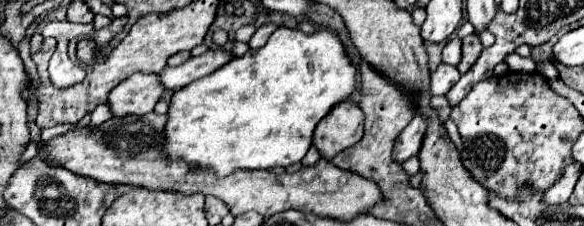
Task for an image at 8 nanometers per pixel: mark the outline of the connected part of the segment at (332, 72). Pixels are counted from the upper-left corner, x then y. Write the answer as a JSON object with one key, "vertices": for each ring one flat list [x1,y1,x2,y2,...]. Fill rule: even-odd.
{"vertices":[[279,27,267,41,265,47,253,51,249,49,249,53,245,53,243,57,235,57,231,59,227,65,223,65,221,69,213,71,213,75,207,75,207,77,201,77,193,83,189,83,187,87,183,87,181,91,175,91,173,97,171,97,171,107,169,107,169,121,167,121,167,127,165,127,165,151,169,155,169,159,183,159,187,163,199,163,201,167,209,167,211,171,215,171,217,175,229,175,233,173,235,169,273,169,277,165,281,167,289,167,293,163,299,163,307,149,311,147,311,137,313,137,313,129,315,125,341,101,349,101,351,95,355,93,355,83,357,83,357,67,353,65,353,61,349,59,347,51,343,49,343,41,341,37,331,31,331,29,317,29,315,33,303,33,299,29,287,29,287,27]]}

